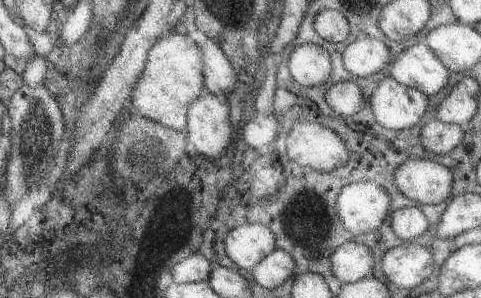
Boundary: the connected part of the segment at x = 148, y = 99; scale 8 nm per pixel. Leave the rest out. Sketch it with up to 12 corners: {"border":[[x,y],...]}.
{"border":[[170,31],[128,101],[182,133],[202,91],[202,53]]}

